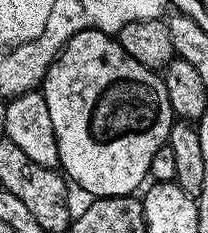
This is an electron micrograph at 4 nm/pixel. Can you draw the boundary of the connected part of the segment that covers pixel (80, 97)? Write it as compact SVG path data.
M95 29L79 31L72 36L44 75L42 94L46 109L50 111L50 125L54 125L60 167L73 184L76 182L92 197L130 195L143 179L149 178L150 161L154 153L167 144L174 122L170 97L163 78L146 65L134 61L134 57L122 49L119 38Z

